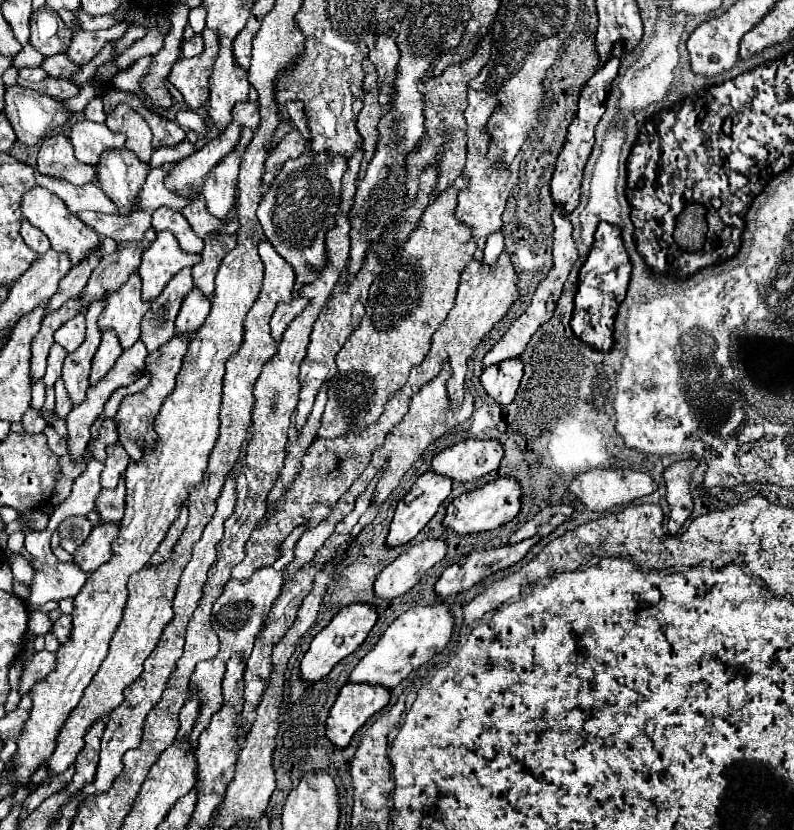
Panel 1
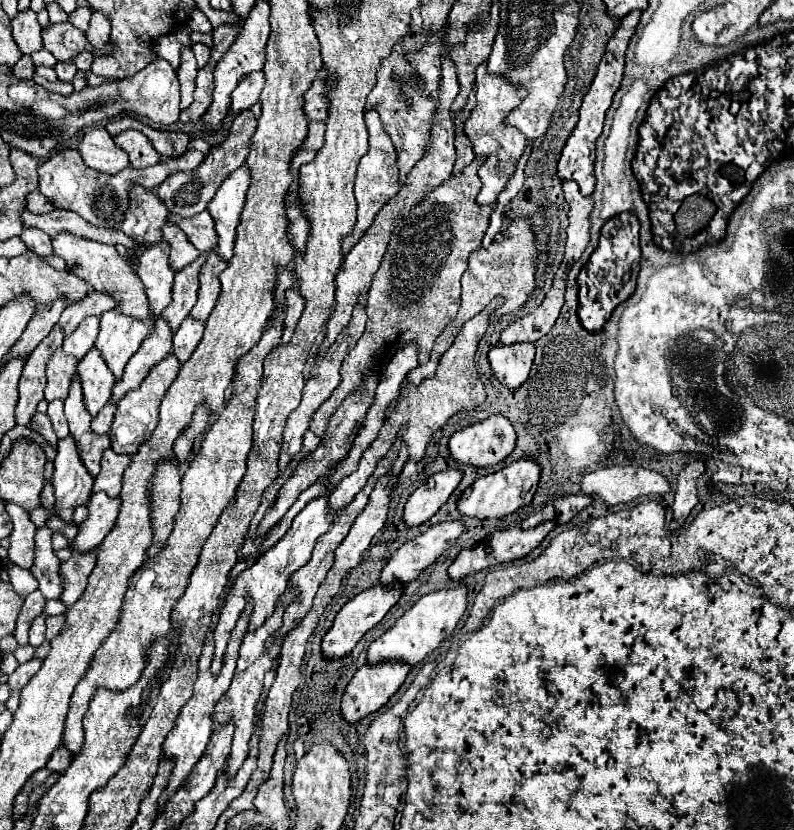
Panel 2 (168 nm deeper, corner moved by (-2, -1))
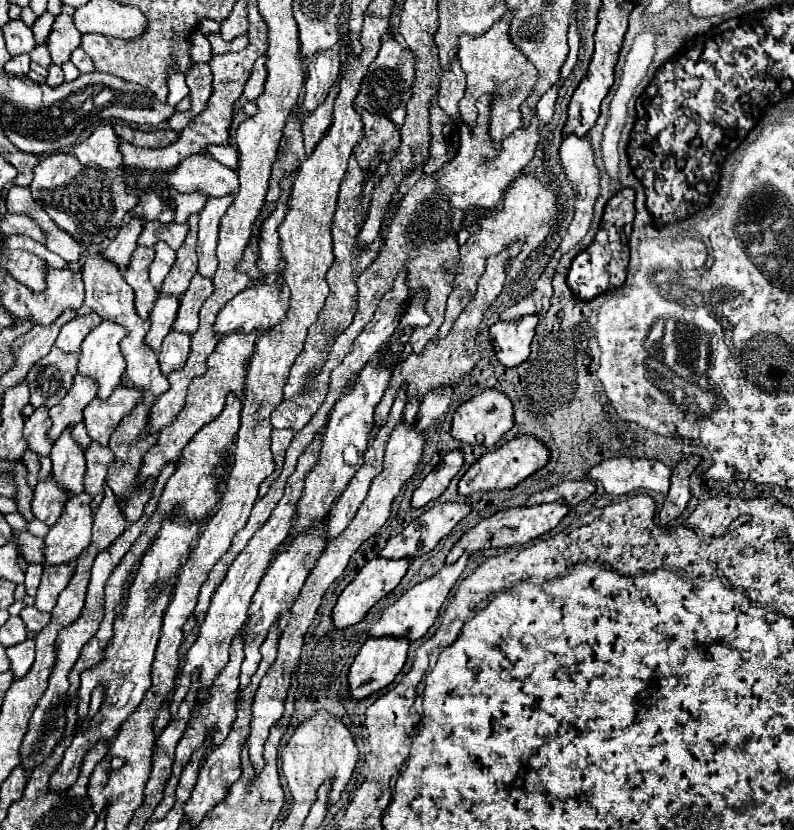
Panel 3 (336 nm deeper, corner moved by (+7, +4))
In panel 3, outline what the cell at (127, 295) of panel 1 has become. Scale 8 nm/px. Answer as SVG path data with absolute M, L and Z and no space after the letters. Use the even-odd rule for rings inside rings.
M102 321L82 341L78 371L98 381L98 397L110 397L112 389L122 383L126 371L126 359L120 349L120 341L126 337L126 329L112 321Z

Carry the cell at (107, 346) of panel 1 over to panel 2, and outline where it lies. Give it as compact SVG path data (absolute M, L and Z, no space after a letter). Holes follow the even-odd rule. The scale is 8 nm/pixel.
M95 348L89 350L87 356L79 362L77 372L81 378L83 402L87 406L87 412L95 418L99 410L109 402L115 378Z

